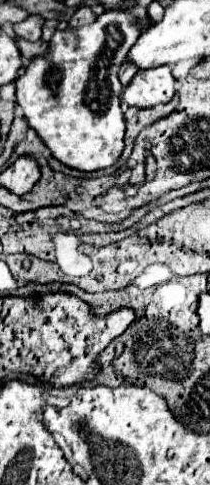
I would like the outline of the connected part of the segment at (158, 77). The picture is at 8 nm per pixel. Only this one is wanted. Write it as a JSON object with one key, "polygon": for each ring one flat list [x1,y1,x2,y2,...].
{"polygon":[[157,67,149,71,137,71,129,87,123,89,123,101,129,107,149,109,159,103,169,103,175,95,175,77,171,67]]}

